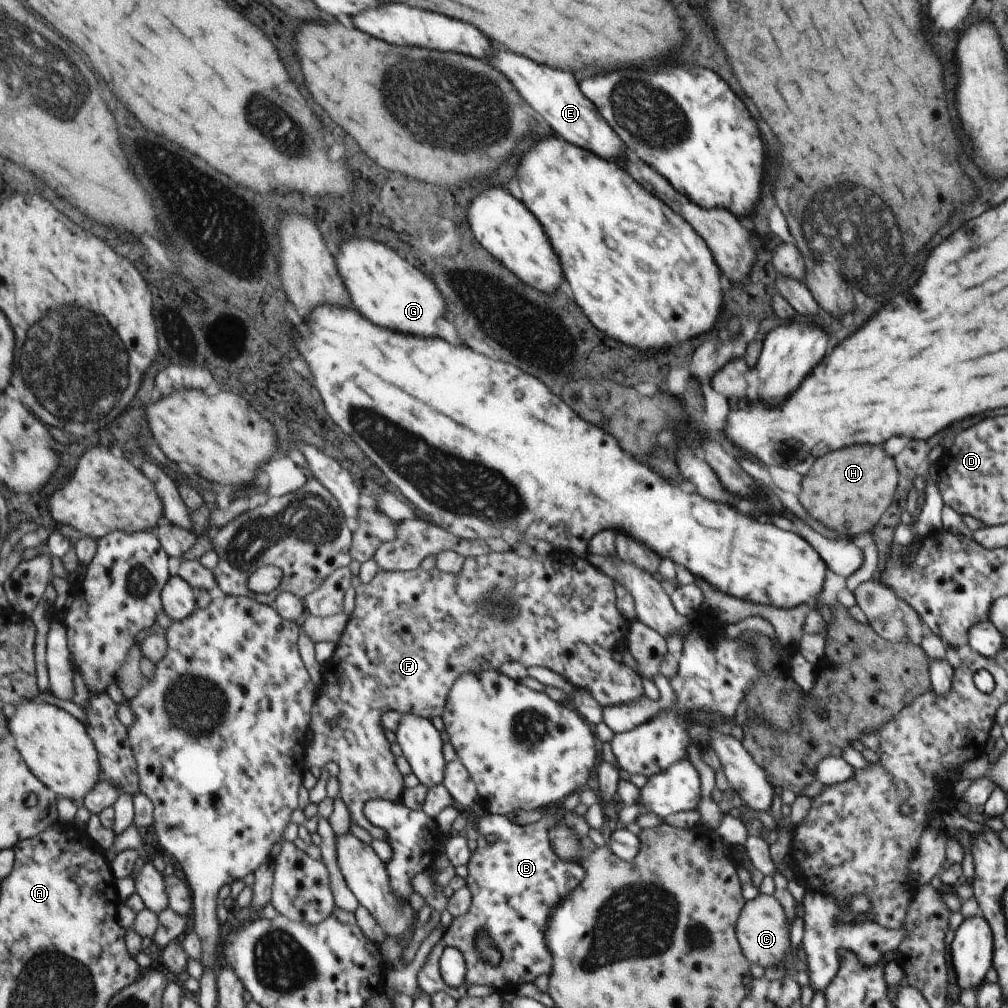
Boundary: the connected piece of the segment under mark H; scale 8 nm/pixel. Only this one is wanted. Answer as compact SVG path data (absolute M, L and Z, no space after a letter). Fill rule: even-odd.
M881 446L843 448L829 452L813 464L813 472L803 476L799 504L803 510L831 530L838 538L856 537L875 528L883 511L891 504L898 472L895 460Z

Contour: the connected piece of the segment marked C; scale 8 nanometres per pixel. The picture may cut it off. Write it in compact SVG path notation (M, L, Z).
M759 893L754 899L746 902L735 927L741 952L753 964L757 964L763 969L769 968L769 966L779 966L785 975L789 975L791 978L796 976L795 973L801 963L799 961L796 963L796 958L791 953L790 924L786 919L783 907L772 894Z

